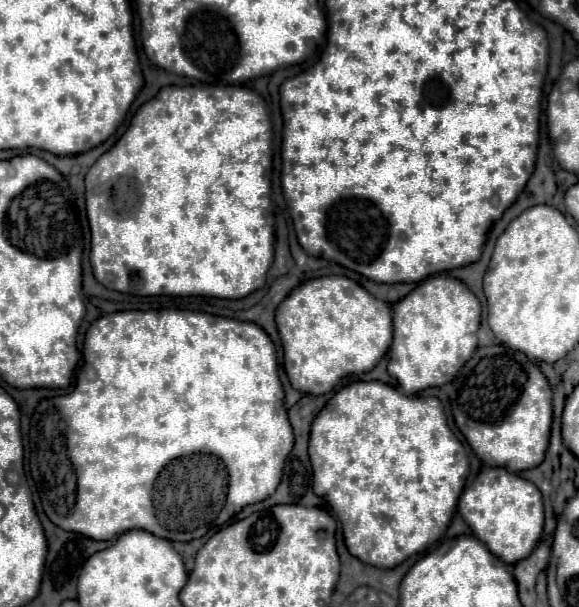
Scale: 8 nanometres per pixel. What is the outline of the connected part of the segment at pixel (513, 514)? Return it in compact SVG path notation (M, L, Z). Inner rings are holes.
M486 467L478 473L470 487L464 489L458 501L458 511L474 531L474 535L502 561L516 563L532 553L536 547L542 525L544 525L544 505L538 487L506 469Z

